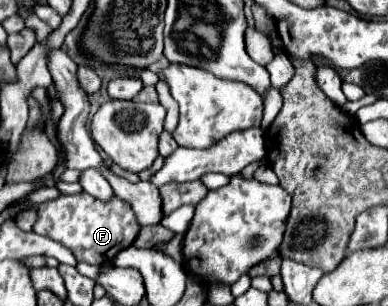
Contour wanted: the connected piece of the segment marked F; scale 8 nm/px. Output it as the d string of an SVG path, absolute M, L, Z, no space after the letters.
M88 193L60 195L38 205L36 215L38 219L32 229L34 233L62 243L64 247L72 249L78 261L86 261L90 265L110 263L122 249L130 247L140 233L140 225L130 203L118 199L116 195L110 201L100 201Z

